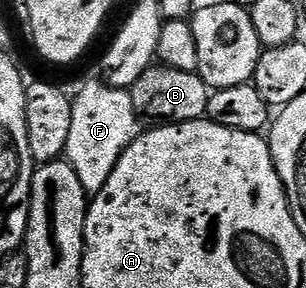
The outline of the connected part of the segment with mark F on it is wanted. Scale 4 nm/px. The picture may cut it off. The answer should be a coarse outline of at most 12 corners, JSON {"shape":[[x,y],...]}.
{"shape":[[129,90],[73,98],[65,160],[89,196],[142,133]]}

